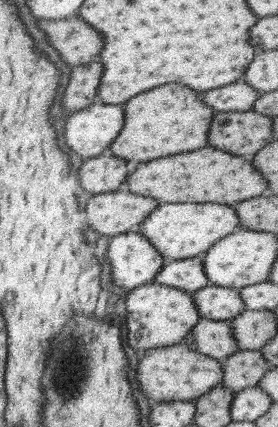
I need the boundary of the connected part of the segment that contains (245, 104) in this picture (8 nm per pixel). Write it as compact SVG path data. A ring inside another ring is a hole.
M235 81L204 93L201 98L213 111L249 111L261 92L244 81Z

